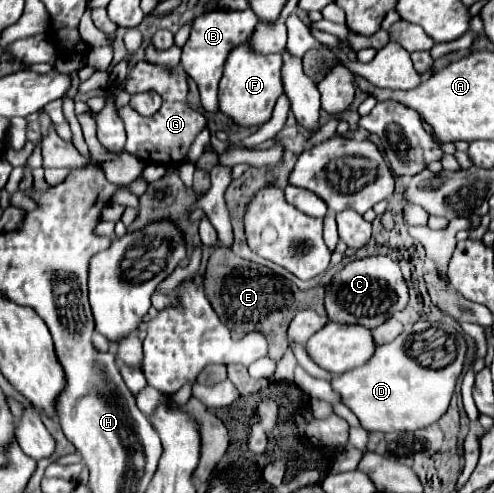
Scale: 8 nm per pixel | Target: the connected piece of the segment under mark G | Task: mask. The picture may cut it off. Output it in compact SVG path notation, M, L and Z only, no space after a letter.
M165 101L161 109L149 117L139 115L131 105L119 107L117 115L121 117L127 133L125 151L139 157L145 163L181 163L187 157L189 147L199 135L199 131L207 125L207 117L201 111L191 109L187 103L179 101Z

